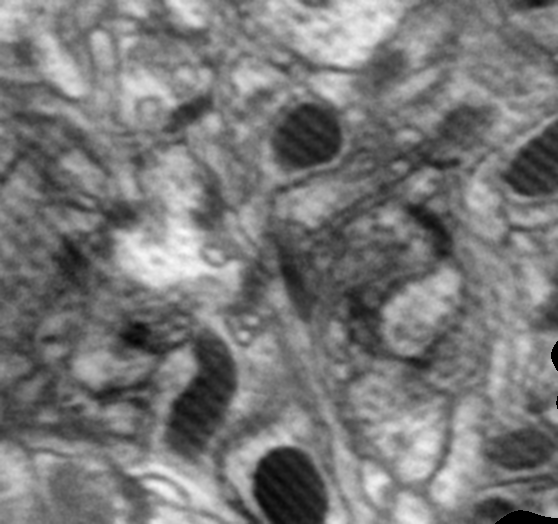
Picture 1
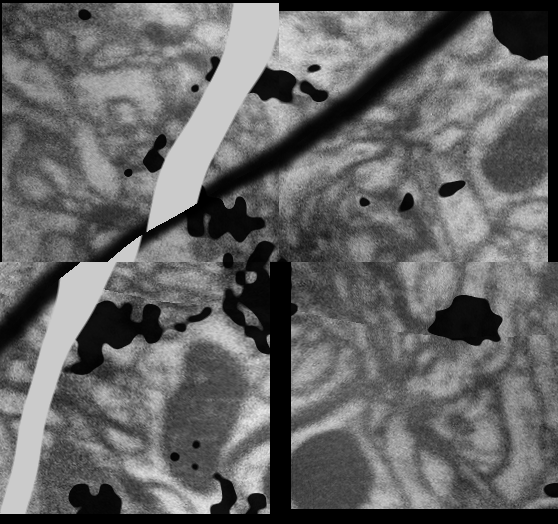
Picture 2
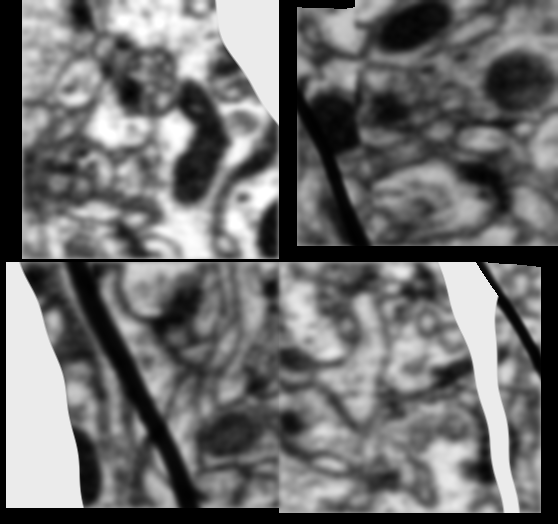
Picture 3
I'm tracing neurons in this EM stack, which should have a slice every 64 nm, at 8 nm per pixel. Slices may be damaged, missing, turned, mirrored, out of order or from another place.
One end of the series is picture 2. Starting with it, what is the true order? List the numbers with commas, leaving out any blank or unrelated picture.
2, 1, 3

